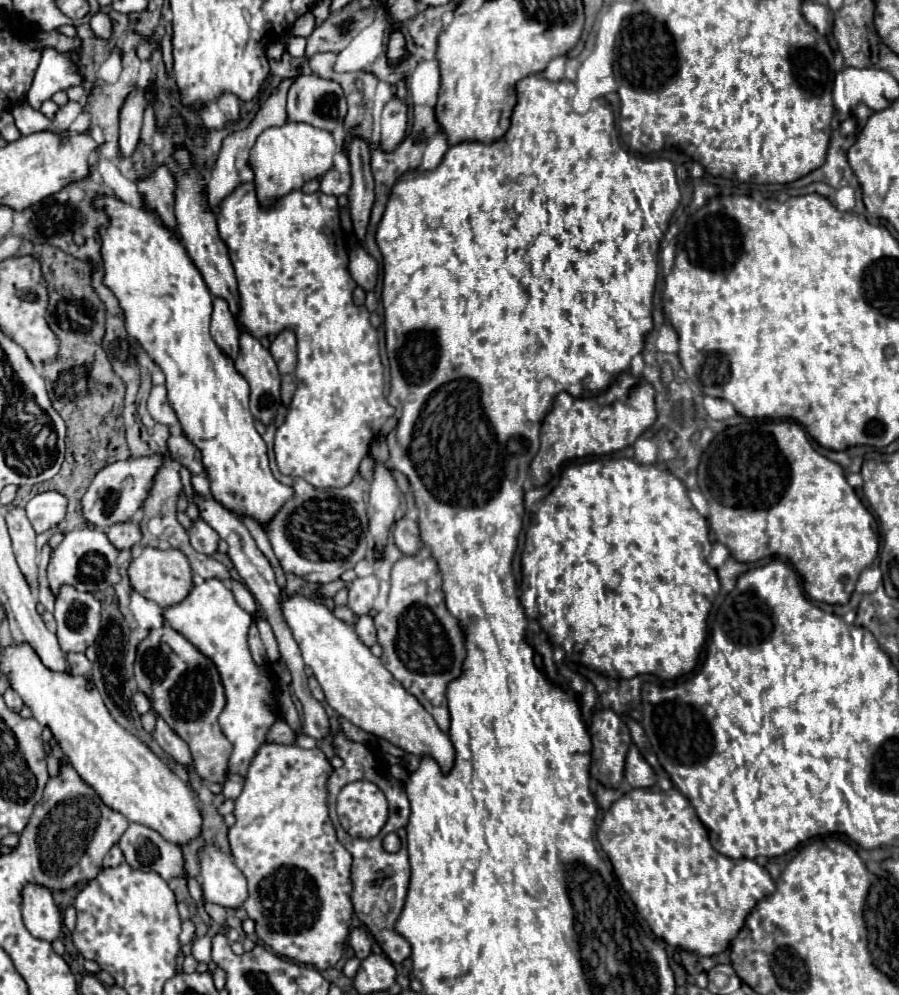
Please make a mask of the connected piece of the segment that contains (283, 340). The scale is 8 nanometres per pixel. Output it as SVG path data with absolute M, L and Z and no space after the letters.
M290 329L282 331L270 345L270 353L278 365L278 371L282 375L294 373L296 369L296 337Z

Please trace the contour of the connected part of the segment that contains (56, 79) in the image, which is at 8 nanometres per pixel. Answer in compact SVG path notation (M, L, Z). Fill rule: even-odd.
M44 49L38 71L34 75L32 89L28 93L28 105L39 110L40 103L50 99L56 91L82 83L84 79L78 73L78 67L66 55L56 53L54 49Z

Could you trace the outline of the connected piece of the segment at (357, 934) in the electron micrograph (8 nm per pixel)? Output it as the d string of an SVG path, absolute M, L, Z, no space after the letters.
M352 929L350 931L350 945L356 951L358 959L366 959L370 955L370 937L364 929Z

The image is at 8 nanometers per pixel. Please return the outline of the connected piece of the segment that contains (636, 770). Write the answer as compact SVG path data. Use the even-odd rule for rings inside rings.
M632 745L626 755L626 773L624 775L632 787L652 787L656 783L656 775L652 771L652 767L646 763L646 759L642 757L642 753L638 751L636 745Z

